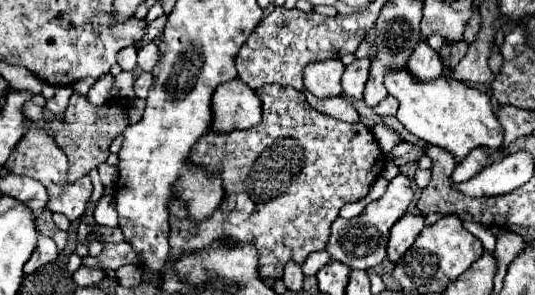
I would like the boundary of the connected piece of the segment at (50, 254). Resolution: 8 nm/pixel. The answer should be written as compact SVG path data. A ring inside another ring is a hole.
M40 235L38 247L36 247L36 251L32 253L32 259L28 259L28 263L24 265L24 271L26 271L26 273L32 273L32 271L40 269L42 265L54 261L56 257L58 257L58 247L56 247L54 239Z

